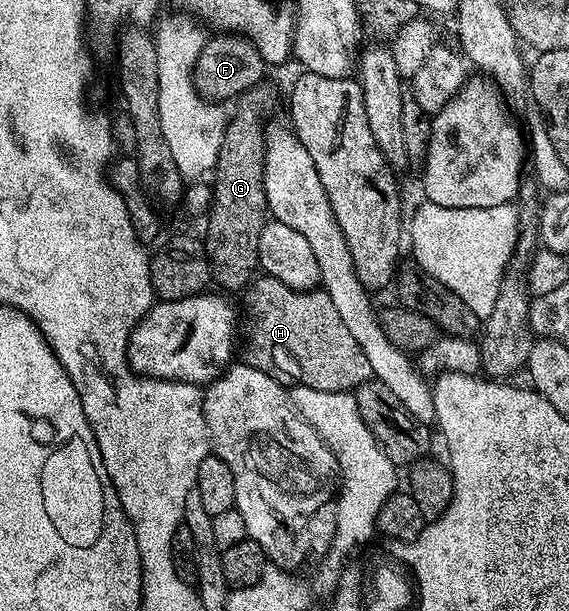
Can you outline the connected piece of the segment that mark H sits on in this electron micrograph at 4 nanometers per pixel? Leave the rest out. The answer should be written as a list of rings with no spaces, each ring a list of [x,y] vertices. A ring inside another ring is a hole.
[[[257,276],[244,291],[243,297],[245,314],[243,310],[243,341],[239,346],[239,354],[245,357],[242,358],[244,365],[259,368],[259,372],[267,372],[267,376],[286,388],[306,386],[323,388],[323,392],[353,392],[373,378],[371,364],[367,364],[363,348],[359,348],[358,342],[352,338],[351,331],[343,324],[335,304],[331,304],[331,296],[327,296],[324,288],[293,290],[283,284],[283,280]]]

